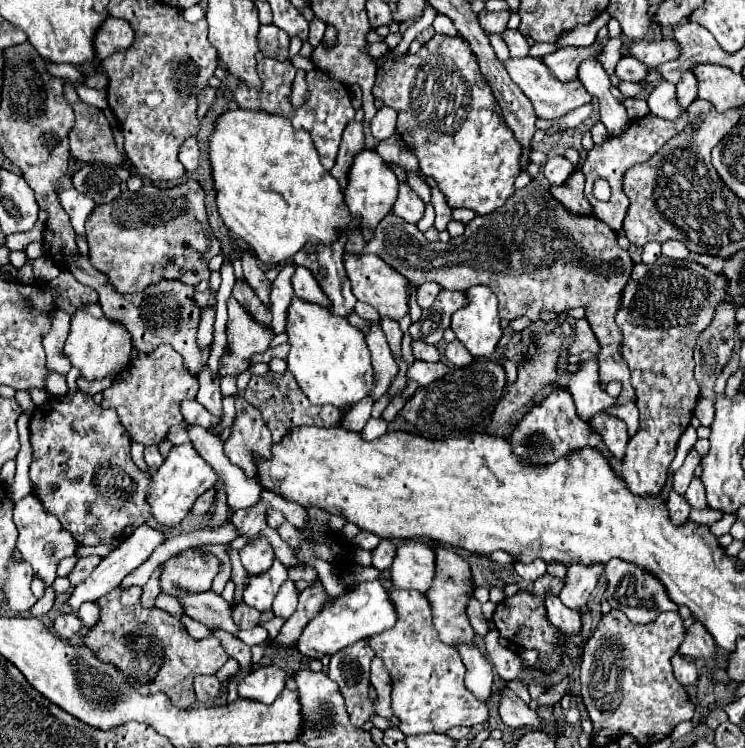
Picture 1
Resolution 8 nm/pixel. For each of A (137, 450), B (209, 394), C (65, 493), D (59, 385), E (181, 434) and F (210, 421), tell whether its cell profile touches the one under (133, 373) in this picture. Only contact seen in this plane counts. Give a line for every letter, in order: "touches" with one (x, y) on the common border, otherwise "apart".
A: touches (139, 442)
B: touches (197, 386)
C: touches (119, 419)
D: apart
E: touches (170, 428)
F: touches (180, 409)

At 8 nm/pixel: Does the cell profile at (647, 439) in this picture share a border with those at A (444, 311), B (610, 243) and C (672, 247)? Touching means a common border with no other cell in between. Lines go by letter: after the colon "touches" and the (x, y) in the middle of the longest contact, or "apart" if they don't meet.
A: apart
B: touches (618, 325)
C: touches (675, 259)

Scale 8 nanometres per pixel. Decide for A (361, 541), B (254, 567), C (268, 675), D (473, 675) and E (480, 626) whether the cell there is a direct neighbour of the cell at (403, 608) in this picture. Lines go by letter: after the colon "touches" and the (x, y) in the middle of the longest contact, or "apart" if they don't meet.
A: apart
B: apart
C: apart
D: touches (464, 675)
E: apart

